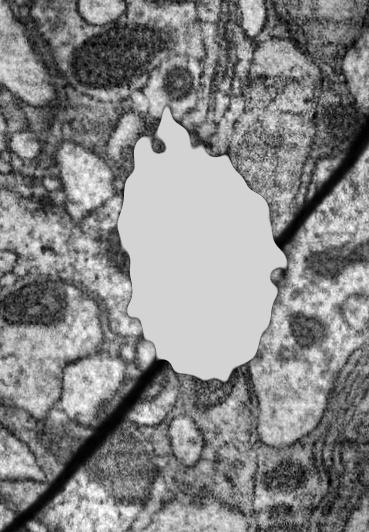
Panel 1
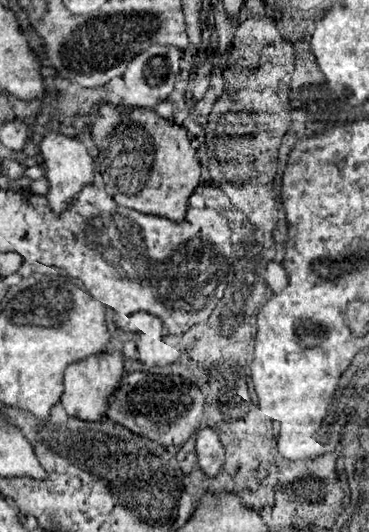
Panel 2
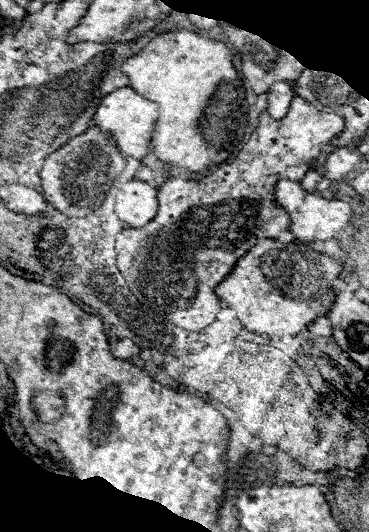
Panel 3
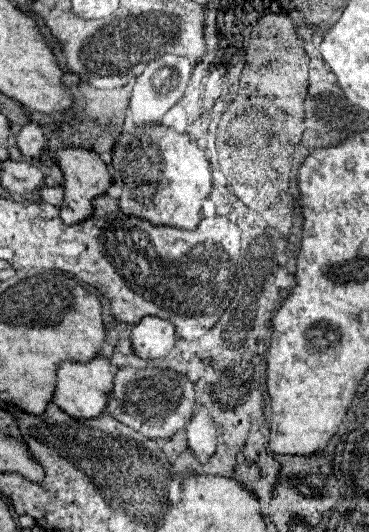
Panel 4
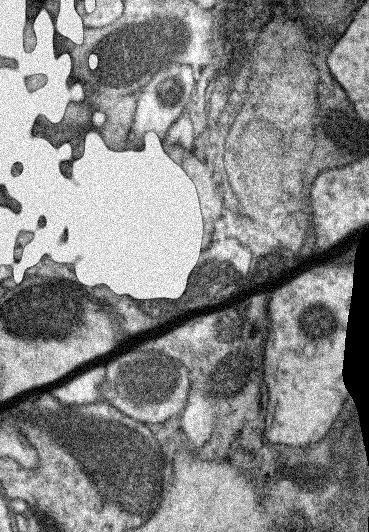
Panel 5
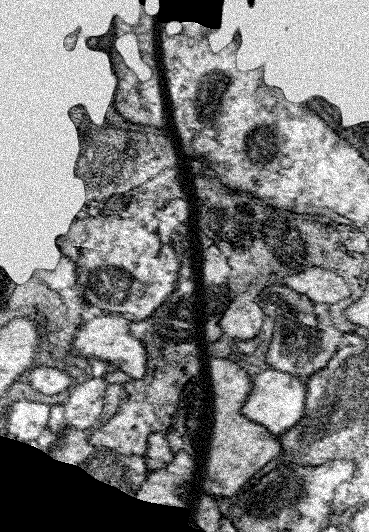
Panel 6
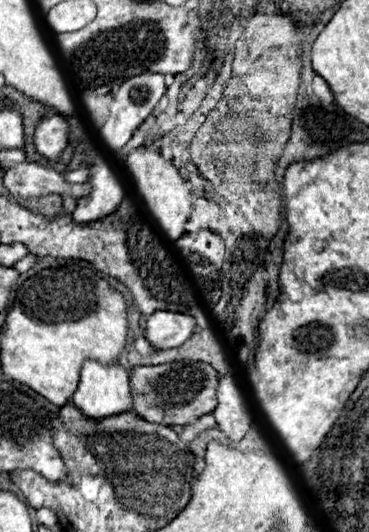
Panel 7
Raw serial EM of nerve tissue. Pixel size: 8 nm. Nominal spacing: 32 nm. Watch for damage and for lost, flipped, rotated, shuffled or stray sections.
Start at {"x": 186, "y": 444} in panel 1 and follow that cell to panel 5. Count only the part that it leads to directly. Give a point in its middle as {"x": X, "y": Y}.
{"x": 198, "y": 420}

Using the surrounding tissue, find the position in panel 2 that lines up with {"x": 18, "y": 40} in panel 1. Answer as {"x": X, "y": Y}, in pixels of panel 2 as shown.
{"x": 4, "y": 31}

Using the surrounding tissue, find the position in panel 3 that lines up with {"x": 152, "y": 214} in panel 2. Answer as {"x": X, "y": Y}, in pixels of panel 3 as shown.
{"x": 235, "y": 268}

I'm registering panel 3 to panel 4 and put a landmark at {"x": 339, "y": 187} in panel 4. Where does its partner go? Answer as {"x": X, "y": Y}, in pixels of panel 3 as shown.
{"x": 183, "y": 440}

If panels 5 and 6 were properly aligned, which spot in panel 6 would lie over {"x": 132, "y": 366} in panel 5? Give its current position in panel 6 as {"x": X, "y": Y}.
{"x": 283, "y": 344}

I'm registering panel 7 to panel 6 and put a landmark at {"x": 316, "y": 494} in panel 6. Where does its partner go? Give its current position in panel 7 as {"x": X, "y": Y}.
{"x": 22, "y": 451}

